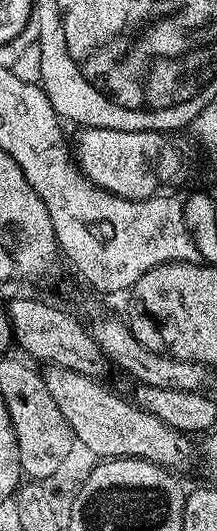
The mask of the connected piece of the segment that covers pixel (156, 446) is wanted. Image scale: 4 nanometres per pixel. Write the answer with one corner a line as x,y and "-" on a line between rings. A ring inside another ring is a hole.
53,367
47,368
43,372
42,378
48,387
48,395
52,395
60,415
64,415
73,440
77,444
79,441
88,452
95,453
95,458
139,457
141,461
151,461
152,464
160,465
162,468
171,471
179,471
178,469
184,468
189,463
191,438
187,434
168,427
168,423
156,419
156,415
145,413
140,406
134,404
133,400
126,398
125,401
120,394
113,393
110,389
105,389
101,380
85,377
67,369

